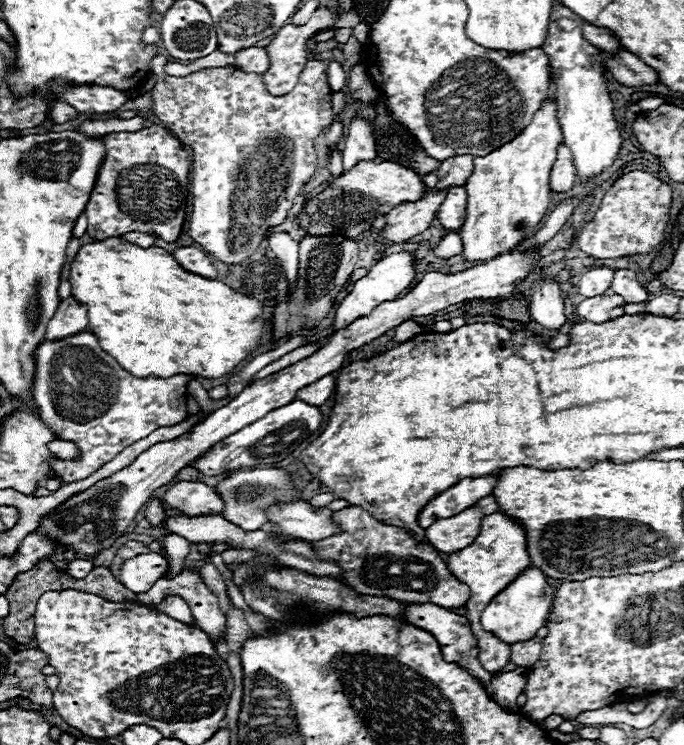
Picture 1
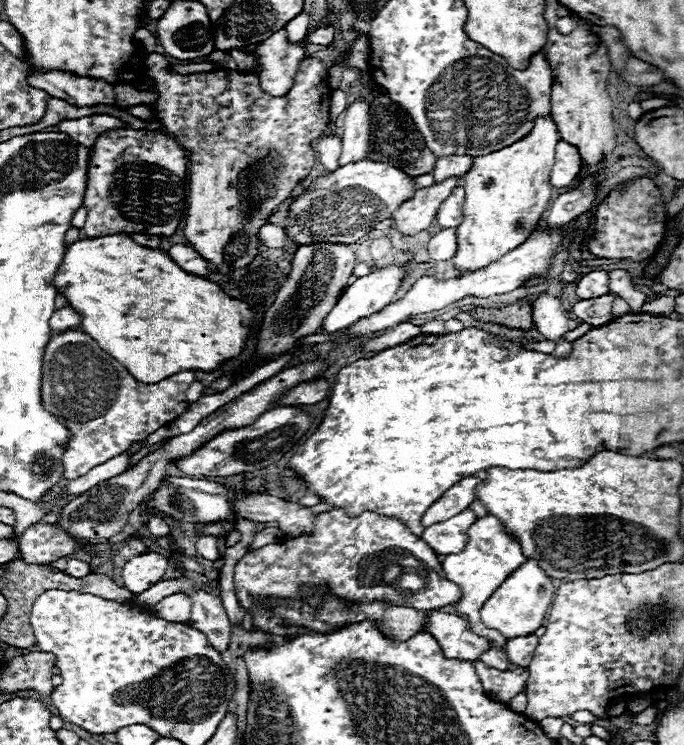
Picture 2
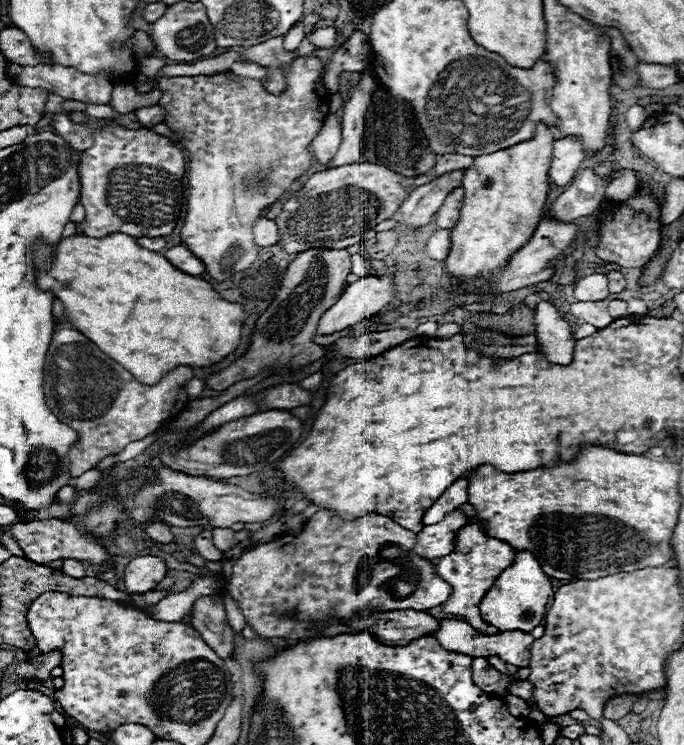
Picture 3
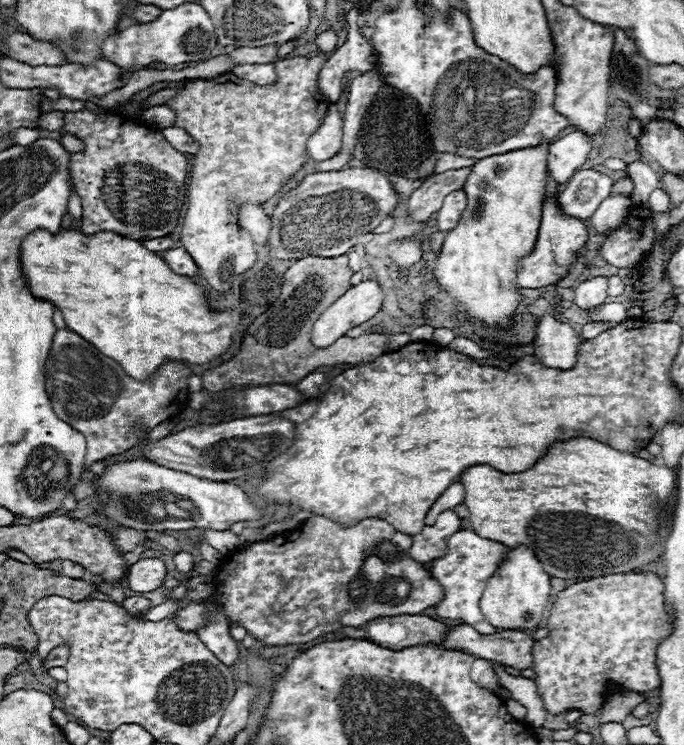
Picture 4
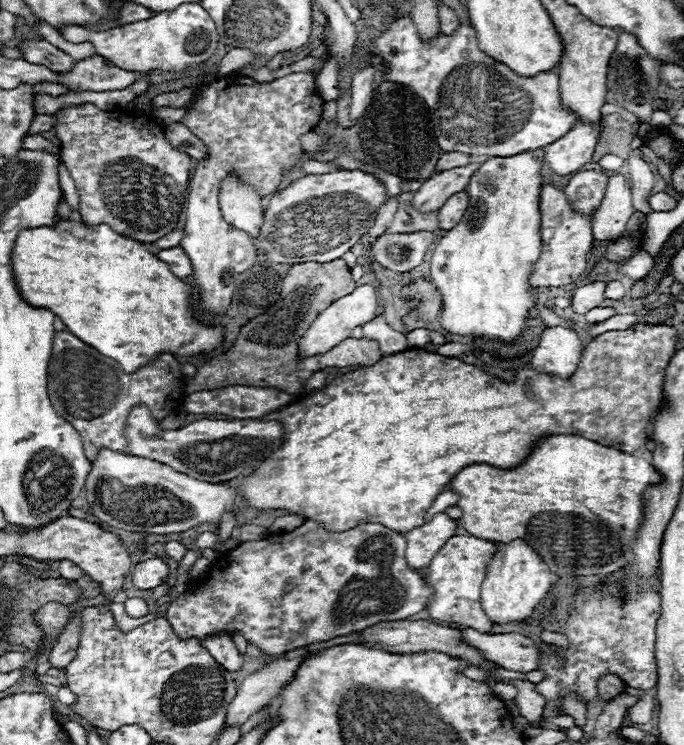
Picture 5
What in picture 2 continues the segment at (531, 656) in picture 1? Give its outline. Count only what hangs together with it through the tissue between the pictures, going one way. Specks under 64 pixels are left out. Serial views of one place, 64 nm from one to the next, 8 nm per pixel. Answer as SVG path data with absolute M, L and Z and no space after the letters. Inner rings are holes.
M522 636L522 638L512 638L512 640L506 640L506 654L508 654L508 660L516 666L522 666L526 668L532 658L534 658L534 650L536 650L536 644L538 644L538 636Z

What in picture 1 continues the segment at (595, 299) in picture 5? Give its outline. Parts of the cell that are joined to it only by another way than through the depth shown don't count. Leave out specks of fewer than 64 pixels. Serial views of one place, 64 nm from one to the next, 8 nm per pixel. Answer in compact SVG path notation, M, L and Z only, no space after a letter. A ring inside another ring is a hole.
M608 266L592 268L592 270L588 270L588 272L584 272L584 274L580 276L578 292L580 292L584 298L602 296L602 294L610 288L612 278L614 278L614 270L612 270L612 268L608 268Z

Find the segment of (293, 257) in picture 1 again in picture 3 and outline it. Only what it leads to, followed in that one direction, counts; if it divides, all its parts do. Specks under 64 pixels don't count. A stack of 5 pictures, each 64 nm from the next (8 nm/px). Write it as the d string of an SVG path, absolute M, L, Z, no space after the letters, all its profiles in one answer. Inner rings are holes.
M258 218L254 222L254 242L258 246L274 246L278 244L278 226L274 220Z

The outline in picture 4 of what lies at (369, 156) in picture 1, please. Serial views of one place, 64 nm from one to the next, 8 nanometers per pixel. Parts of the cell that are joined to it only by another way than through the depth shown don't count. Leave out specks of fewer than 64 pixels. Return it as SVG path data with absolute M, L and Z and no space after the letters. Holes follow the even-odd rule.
M376 70L364 72L352 80L350 98L348 98L348 104L344 110L344 138L342 138L340 152L336 156L332 156L330 160L318 162L316 170L340 170L354 158L354 148L358 142L362 118L374 98L374 94L380 90L382 84L384 84L382 76Z

